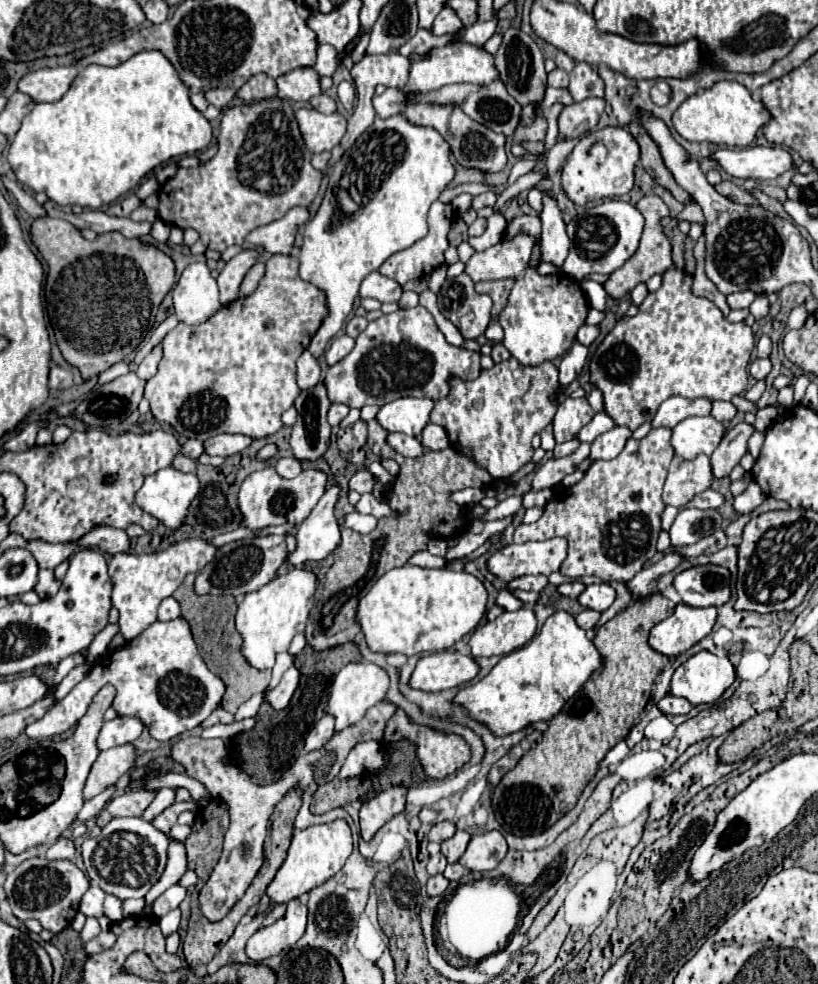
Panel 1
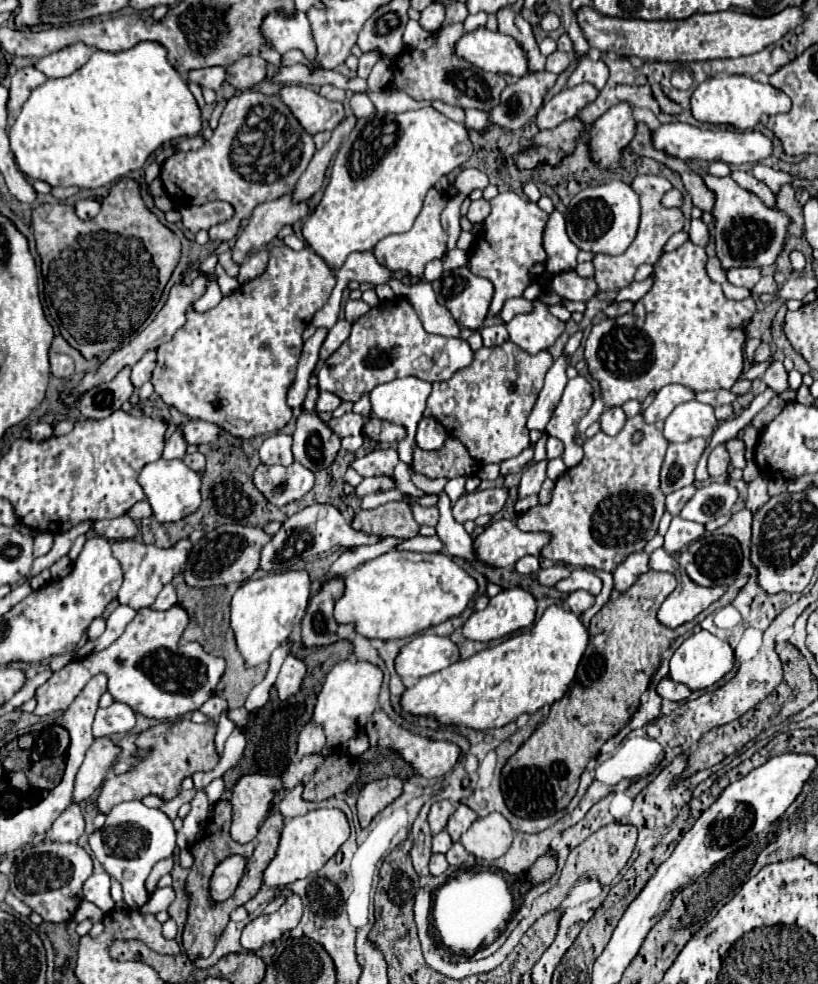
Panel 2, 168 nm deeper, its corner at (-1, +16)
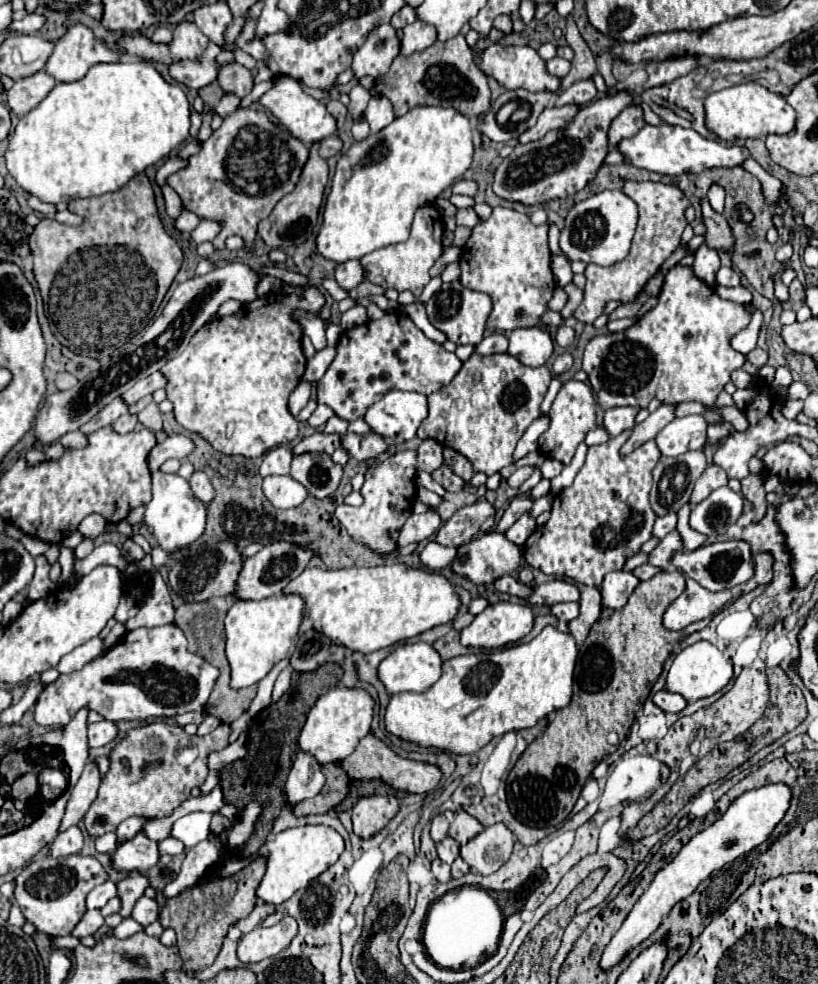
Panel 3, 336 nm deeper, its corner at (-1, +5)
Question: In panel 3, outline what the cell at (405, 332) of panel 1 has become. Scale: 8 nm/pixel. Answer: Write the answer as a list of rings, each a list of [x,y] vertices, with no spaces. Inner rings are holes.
[[[393,311],[341,335],[337,357],[317,383],[317,401],[329,405],[337,417],[355,421],[387,391],[401,389],[431,395],[449,385],[461,367],[463,361],[455,353],[429,341],[403,311]]]

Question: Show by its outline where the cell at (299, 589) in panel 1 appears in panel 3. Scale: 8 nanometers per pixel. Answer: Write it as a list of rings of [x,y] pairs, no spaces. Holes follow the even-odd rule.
[[[281,593],[261,601],[235,601],[225,617],[231,687],[241,689],[259,683],[277,661],[287,657],[303,621],[303,607],[305,601],[295,593]]]

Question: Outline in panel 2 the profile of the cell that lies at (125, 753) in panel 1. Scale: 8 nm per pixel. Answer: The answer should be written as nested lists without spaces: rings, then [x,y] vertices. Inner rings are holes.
[[[95,738],[75,778],[75,792],[73,792],[75,804],[87,800],[103,784],[105,774],[113,766],[117,756],[119,756],[119,746],[113,740]]]

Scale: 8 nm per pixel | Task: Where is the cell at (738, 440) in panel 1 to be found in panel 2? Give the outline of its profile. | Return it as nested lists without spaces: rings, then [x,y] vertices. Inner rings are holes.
[[[719,444],[717,448],[711,450],[707,470],[709,470],[709,476],[713,476],[713,478],[727,474],[727,470],[729,470],[729,452],[723,444]]]

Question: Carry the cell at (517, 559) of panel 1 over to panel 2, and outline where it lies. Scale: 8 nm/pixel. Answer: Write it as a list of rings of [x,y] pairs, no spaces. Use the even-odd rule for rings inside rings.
[[[497,520],[473,540],[473,550],[479,562],[493,568],[507,568],[515,566],[525,554],[539,556],[549,540],[545,532],[523,532],[513,520]]]

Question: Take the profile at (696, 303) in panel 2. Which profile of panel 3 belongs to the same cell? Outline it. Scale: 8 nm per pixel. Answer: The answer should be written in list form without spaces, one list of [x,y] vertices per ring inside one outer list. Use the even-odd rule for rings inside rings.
[[[675,265],[673,269],[669,269],[669,273],[665,275],[665,283],[663,283],[663,289],[659,293],[659,301],[657,305],[647,311],[643,317],[637,319],[635,325],[631,325],[629,329],[625,331],[619,331],[619,333],[605,333],[605,335],[595,335],[587,347],[585,347],[585,353],[583,353],[583,371],[589,375],[589,383],[597,395],[597,403],[607,411],[607,409],[613,409],[613,407],[621,407],[621,405],[629,405],[629,407],[647,407],[651,399],[659,399],[661,403],[673,403],[673,405],[679,405],[683,401],[699,401],[707,407],[713,407],[715,401],[717,401],[717,395],[723,391],[723,387],[731,381],[731,373],[739,367],[743,367],[745,359],[741,353],[737,353],[735,349],[731,349],[729,345],[729,339],[741,331],[745,325],[749,325],[751,321],[751,309],[749,305],[739,305],[739,303],[731,303],[731,301],[725,301],[725,299],[719,299],[719,295],[715,293],[713,287],[709,287],[705,281],[701,281],[691,267],[685,267],[685,265]]]

